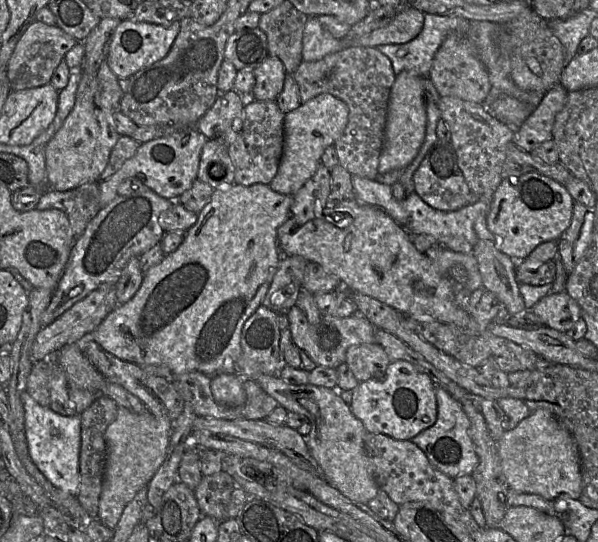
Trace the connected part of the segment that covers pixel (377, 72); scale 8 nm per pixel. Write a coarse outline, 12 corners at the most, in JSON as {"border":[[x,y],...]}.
{"border":[[376,47],[303,60],[301,104],[348,106],[334,144],[351,175],[376,180],[396,78]]}

